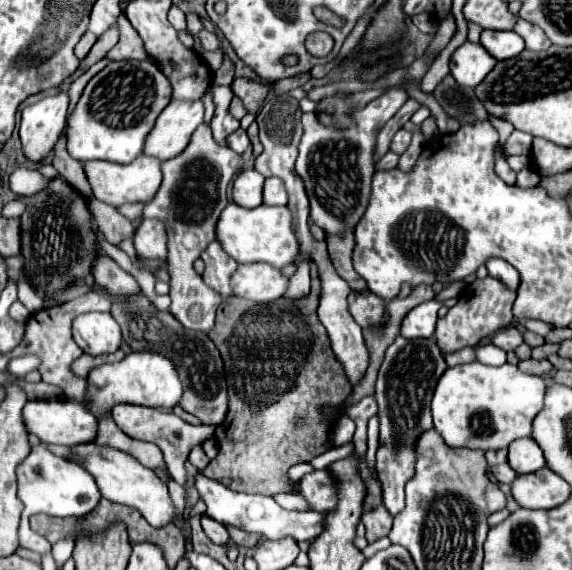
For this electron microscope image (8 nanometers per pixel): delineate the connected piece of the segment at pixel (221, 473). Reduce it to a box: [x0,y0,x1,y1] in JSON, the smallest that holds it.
[202,264,352,494]

